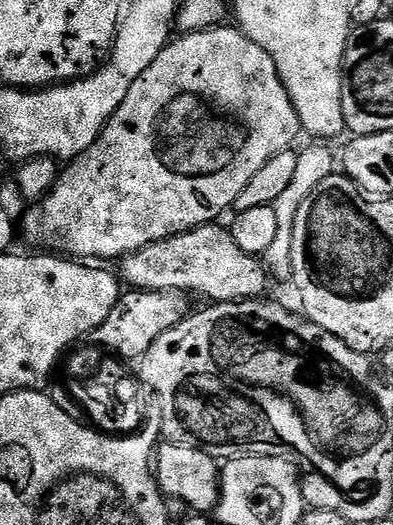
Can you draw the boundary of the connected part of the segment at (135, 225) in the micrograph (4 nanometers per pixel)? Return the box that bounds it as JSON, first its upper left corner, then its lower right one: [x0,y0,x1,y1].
[20,27,302,263]

